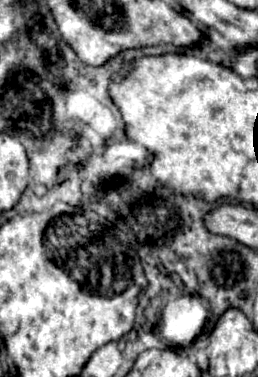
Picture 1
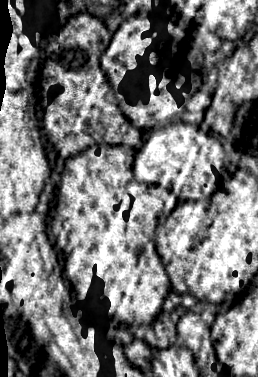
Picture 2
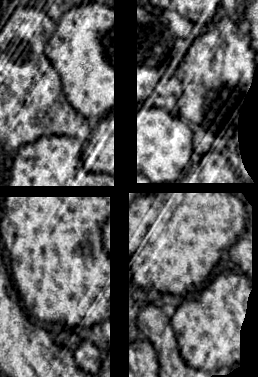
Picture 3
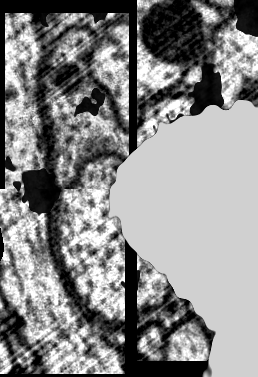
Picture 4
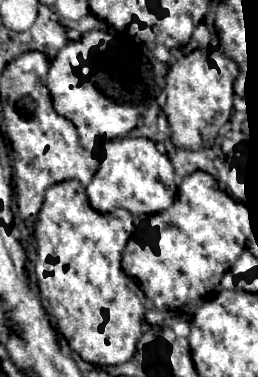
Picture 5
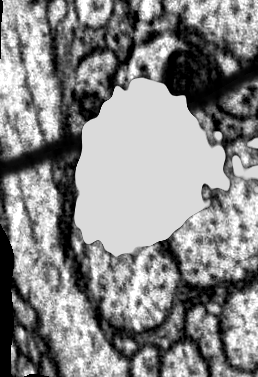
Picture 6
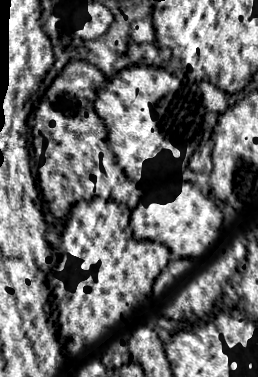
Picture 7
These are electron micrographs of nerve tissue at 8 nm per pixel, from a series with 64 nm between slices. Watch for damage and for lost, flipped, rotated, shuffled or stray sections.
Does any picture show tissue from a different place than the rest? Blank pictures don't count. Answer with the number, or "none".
1

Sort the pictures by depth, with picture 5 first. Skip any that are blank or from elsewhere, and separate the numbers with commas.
5, 6, 4, 7, 3, 2

